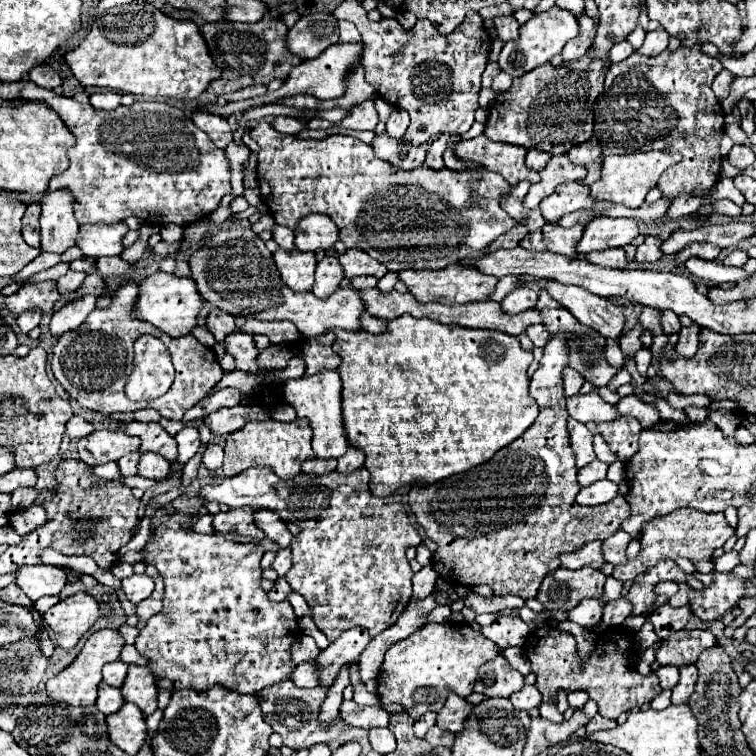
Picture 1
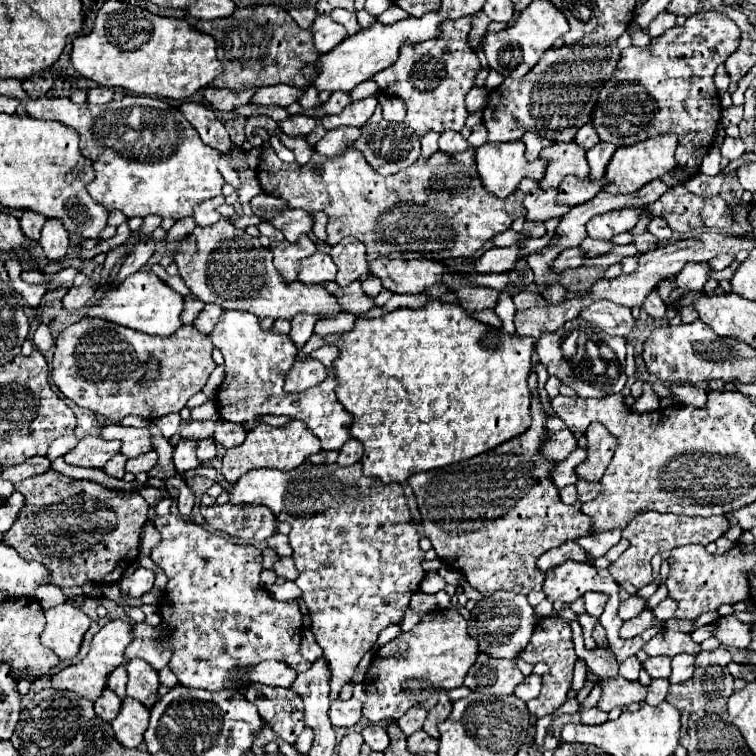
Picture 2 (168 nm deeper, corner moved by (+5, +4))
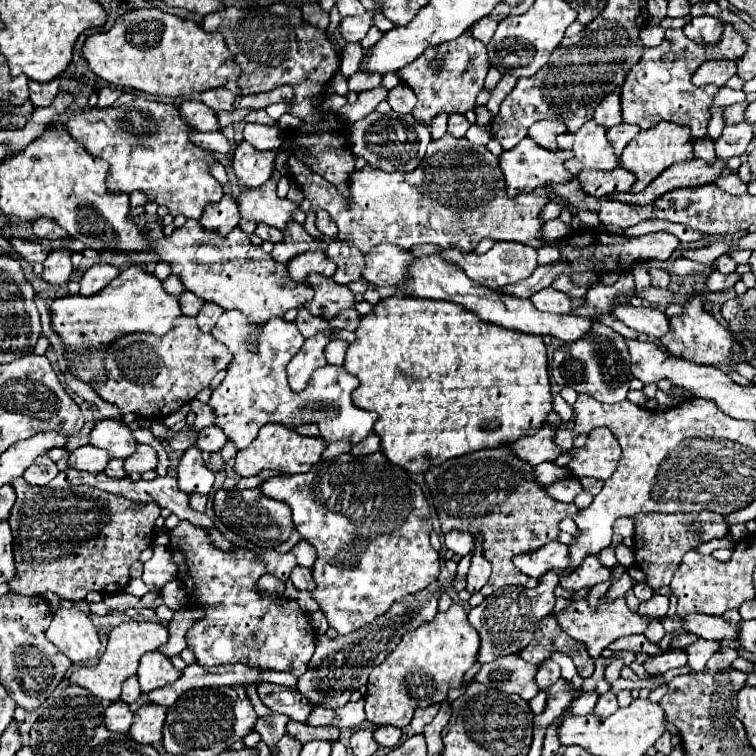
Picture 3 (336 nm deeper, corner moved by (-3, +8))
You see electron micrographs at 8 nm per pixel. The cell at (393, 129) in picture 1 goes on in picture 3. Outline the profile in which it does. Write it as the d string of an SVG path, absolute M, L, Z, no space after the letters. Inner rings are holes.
M398 84L394 90L388 94L388 104L392 106L394 112L398 114L412 114L414 104L416 104L416 94L412 92L410 86Z

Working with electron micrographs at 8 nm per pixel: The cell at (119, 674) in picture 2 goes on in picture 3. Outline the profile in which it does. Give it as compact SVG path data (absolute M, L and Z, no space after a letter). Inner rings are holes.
M132 676L130 680L126 680L126 684L124 684L124 688L122 688L122 694L120 694L120 700L122 702L126 702L126 704L130 704L130 702L136 702L138 700L138 696L140 696L140 686L138 686L138 678L136 676Z

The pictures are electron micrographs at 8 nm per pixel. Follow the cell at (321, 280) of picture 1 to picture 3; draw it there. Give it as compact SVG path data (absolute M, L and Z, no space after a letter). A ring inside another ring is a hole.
M322 250L316 252L302 252L298 256L294 256L288 262L288 274L294 282L302 282L306 276L310 276L312 272L322 274L322 276L332 276L336 272L332 260L326 260Z

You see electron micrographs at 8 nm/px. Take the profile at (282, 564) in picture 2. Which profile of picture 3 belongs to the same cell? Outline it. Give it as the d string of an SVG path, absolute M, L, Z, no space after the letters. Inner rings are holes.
M294 568L290 580L294 582L296 590L306 590L306 592L312 592L314 590L314 580L312 580L312 570L310 568Z

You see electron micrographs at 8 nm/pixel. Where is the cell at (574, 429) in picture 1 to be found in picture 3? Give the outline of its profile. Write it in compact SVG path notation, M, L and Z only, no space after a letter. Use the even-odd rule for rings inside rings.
M544 424L534 436L524 436L516 442L510 442L508 448L516 458L532 466L538 466L542 462L554 462L562 452L554 444L552 436L554 436L554 430L548 424Z

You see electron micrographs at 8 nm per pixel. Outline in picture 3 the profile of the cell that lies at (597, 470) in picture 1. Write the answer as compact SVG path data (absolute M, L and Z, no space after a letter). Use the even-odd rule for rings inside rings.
M546 462L546 464L538 464L534 466L534 480L540 484L540 486L546 486L546 484L552 484L560 478L566 478L570 476L568 468L564 466L556 466L554 462Z

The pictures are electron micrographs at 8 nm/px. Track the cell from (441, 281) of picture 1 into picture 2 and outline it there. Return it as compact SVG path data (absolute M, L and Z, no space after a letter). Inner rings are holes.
M378 258L370 262L370 274L382 280L382 286L398 294L422 294L428 286L440 284L448 266L434 260Z

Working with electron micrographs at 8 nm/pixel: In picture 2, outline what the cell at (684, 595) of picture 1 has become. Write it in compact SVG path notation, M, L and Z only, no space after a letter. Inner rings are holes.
M666 598L662 600L656 608L654 608L654 614L660 618L660 620L670 620L676 612L676 602L672 598Z

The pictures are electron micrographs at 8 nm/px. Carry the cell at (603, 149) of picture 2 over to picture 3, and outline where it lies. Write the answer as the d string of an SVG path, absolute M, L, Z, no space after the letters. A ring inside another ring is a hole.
M620 122L618 126L614 126L614 128L608 130L608 140L610 140L610 144L614 146L614 150L616 150L618 154L622 154L624 146L626 146L626 144L628 144L638 132L640 132L638 126L632 126L632 124L624 124L624 122Z

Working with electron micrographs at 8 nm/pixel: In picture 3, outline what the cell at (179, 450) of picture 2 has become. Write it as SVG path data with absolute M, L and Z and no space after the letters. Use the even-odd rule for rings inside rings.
M192 446L184 452L180 464L178 464L178 488L192 494L210 494L214 484L214 474L204 466L202 452Z

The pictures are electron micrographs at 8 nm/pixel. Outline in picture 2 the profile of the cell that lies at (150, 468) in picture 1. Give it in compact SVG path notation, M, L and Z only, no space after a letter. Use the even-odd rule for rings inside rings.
M148 452L148 454L142 454L138 458L132 458L128 460L126 464L126 472L132 472L132 474L140 474L140 472L148 472L156 466L158 462L158 454L156 452Z

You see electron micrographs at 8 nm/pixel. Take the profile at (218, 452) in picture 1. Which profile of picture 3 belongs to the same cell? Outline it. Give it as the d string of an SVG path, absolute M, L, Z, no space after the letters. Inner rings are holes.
M214 426L202 428L198 434L198 440L196 440L196 446L202 452L218 452L218 450L222 450L224 444L226 444L226 434Z

